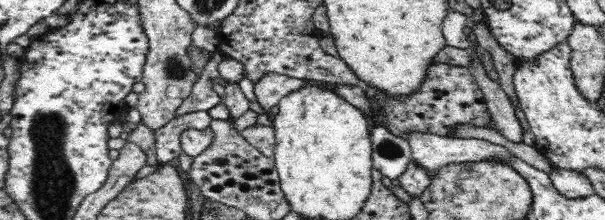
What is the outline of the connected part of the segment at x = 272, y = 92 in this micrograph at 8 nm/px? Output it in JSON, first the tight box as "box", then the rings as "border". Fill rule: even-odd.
{"box":[253,73,309,113],"border":[[[266,73],[253,84],[254,94],[266,113],[270,112],[272,106],[276,106],[284,95],[303,87],[306,81],[309,80],[292,78],[278,73]]]}

